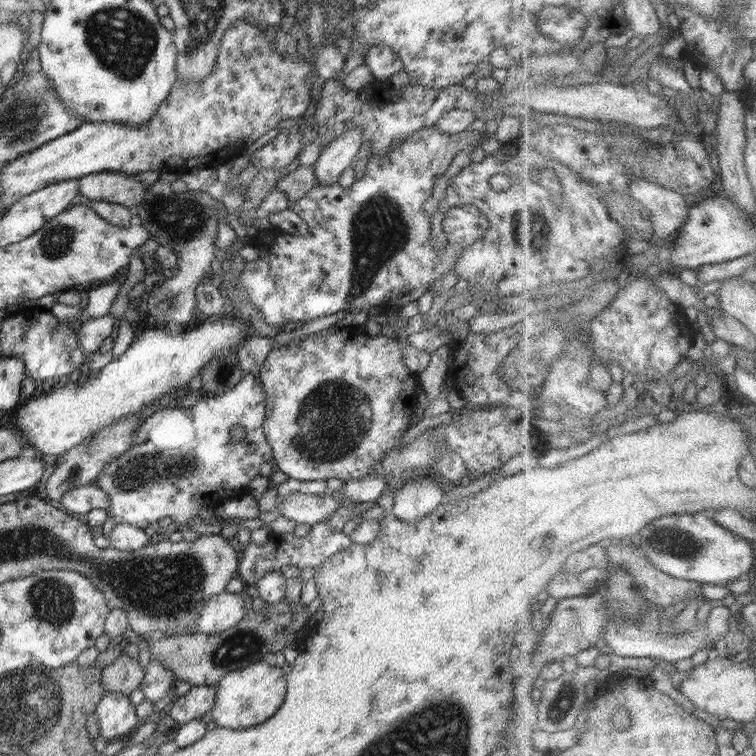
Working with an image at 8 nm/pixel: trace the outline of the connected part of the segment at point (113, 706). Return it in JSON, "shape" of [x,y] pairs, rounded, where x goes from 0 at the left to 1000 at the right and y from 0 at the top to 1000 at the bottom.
{"shape":[[[139,914],[126,943],[130,946],[132,972],[143,981],[149,976],[168,978],[187,958],[171,919],[156,914]]]}

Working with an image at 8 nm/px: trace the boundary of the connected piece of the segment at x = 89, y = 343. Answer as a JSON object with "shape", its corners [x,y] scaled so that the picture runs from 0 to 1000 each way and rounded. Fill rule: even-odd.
{"shape":[[[143,415],[132,421],[116,422],[106,429],[102,439],[103,454],[111,468],[119,470],[130,466],[132,458],[138,455],[138,450],[151,439],[156,427],[148,417]]]}

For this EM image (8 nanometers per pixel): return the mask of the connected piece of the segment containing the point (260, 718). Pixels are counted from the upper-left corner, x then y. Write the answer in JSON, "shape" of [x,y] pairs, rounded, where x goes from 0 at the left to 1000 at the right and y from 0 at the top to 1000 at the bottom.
{"shape":[[[352,876],[337,877],[315,888],[300,890],[286,907],[283,934],[278,940],[286,962],[320,966],[354,952],[376,929],[380,898],[376,886]]]}

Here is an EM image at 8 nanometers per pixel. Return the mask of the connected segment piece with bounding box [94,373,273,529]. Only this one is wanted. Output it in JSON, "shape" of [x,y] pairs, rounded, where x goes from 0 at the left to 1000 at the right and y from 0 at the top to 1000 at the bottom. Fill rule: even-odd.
{"shape":[[[325,493],[310,512],[294,517],[294,521],[270,526],[251,540],[235,538],[201,542],[183,563],[175,593],[148,608],[124,638],[143,652],[146,667],[140,677],[143,684],[149,684],[152,693],[167,692],[198,700],[209,688],[225,683],[247,697],[250,688],[265,679],[263,672],[291,667],[302,659],[327,656],[331,636],[344,628],[344,615],[352,610],[361,612],[361,595],[348,570],[352,545],[349,513],[339,496]],[[310,563],[323,565],[325,570],[325,577],[312,587],[304,582],[304,567]],[[331,587],[336,587],[339,594],[328,598]]]}

